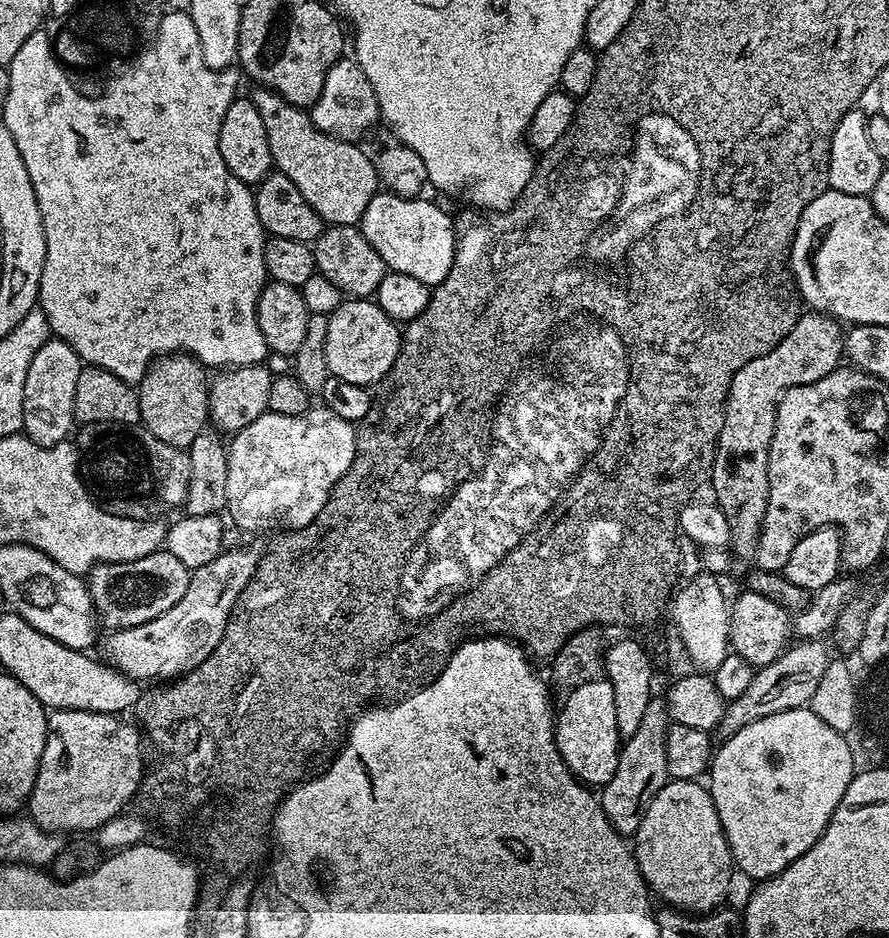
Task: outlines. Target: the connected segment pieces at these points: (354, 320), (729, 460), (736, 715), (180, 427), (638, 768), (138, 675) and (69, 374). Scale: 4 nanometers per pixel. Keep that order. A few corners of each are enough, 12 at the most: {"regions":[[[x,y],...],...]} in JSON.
{"regions":[[[372,298],[328,316],[326,366],[373,386],[391,373],[402,328]],[[809,311],[730,382],[710,485],[751,561],[776,408],[841,367],[845,329]],[[799,641],[727,701],[719,739],[807,707],[832,659]],[[154,360],[138,385],[143,431],[187,450],[210,420],[209,373]],[[653,698],[623,741],[598,799],[610,826],[635,837],[670,777],[668,706]],[[221,552],[142,626],[107,633],[103,659],[171,682],[214,654],[261,553]],[[49,338],[22,398],[23,435],[69,439],[80,355]]]}

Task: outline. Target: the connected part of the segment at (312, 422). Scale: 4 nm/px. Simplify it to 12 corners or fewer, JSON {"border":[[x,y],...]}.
{"border":[[269,411],[228,444],[244,532],[305,528],[356,457],[353,421]]}

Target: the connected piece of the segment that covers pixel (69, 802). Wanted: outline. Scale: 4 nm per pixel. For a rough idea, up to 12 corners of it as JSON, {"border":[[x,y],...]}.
{"border":[[49,711],[27,815],[95,833],[139,793],[135,723]]}

